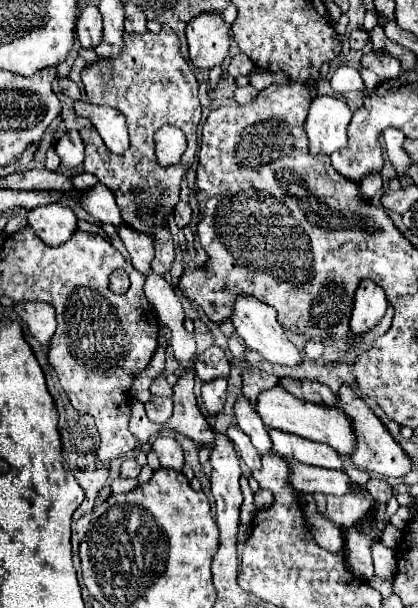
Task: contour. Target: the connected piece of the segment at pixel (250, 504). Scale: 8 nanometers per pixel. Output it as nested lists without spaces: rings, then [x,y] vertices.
[[[242,476],[240,478],[240,484],[242,484],[242,492],[244,492],[244,504],[242,504],[242,512],[240,512],[240,522],[246,524],[246,522],[252,522],[252,516],[254,516],[254,494],[248,486],[248,478]]]

